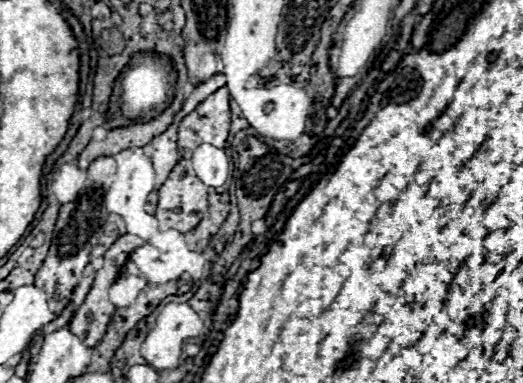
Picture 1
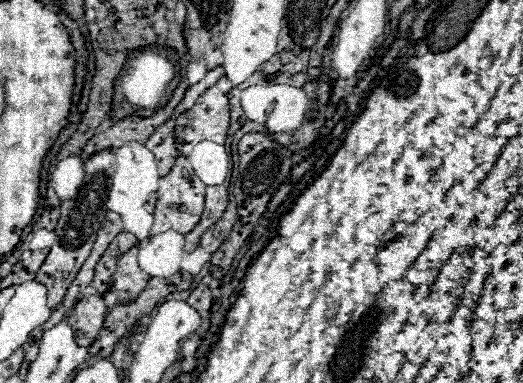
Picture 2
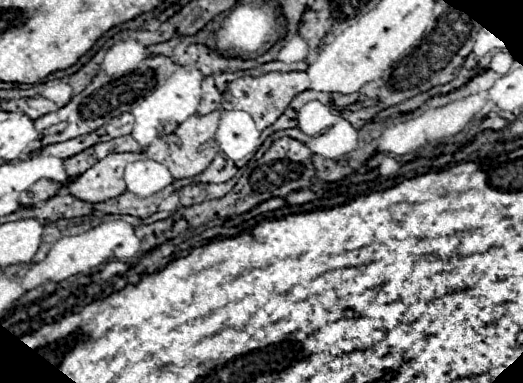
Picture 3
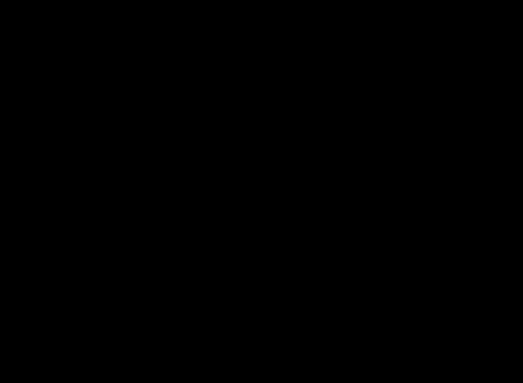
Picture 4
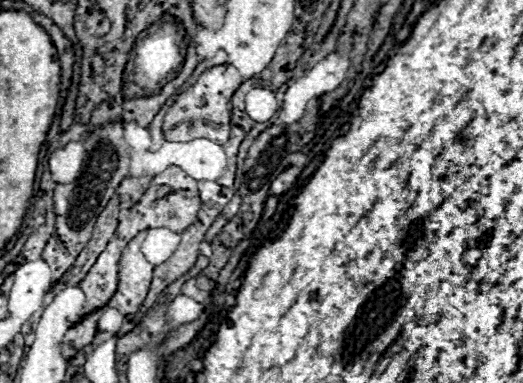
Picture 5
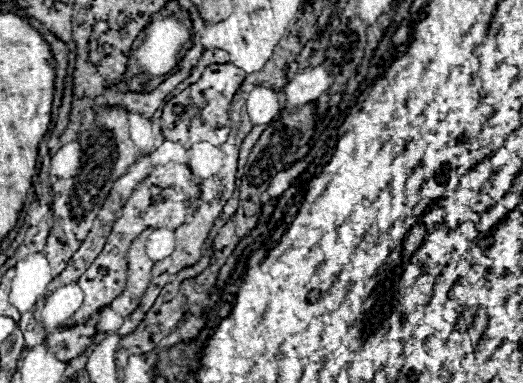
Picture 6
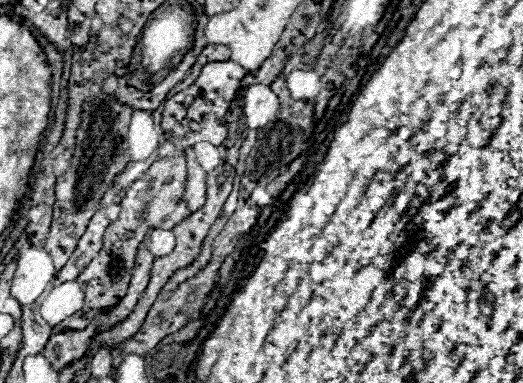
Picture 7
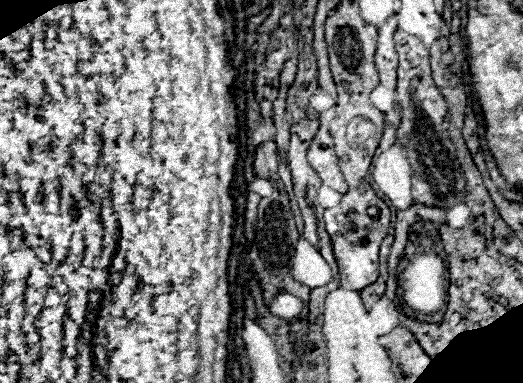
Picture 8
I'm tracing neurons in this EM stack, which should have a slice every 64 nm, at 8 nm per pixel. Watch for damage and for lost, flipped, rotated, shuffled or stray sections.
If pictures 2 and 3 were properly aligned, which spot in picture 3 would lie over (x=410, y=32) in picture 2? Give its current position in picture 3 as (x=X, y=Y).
(x=477, y=156)

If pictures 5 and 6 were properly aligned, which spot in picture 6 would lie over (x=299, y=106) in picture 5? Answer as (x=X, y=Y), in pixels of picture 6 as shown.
(x=299, y=106)

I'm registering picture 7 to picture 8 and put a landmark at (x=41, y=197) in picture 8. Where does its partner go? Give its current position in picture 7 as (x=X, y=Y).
(x=453, y=300)

